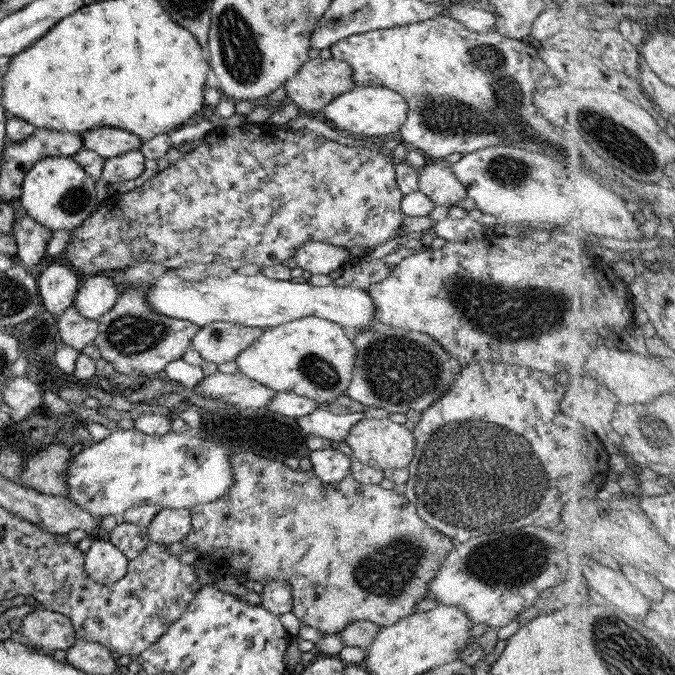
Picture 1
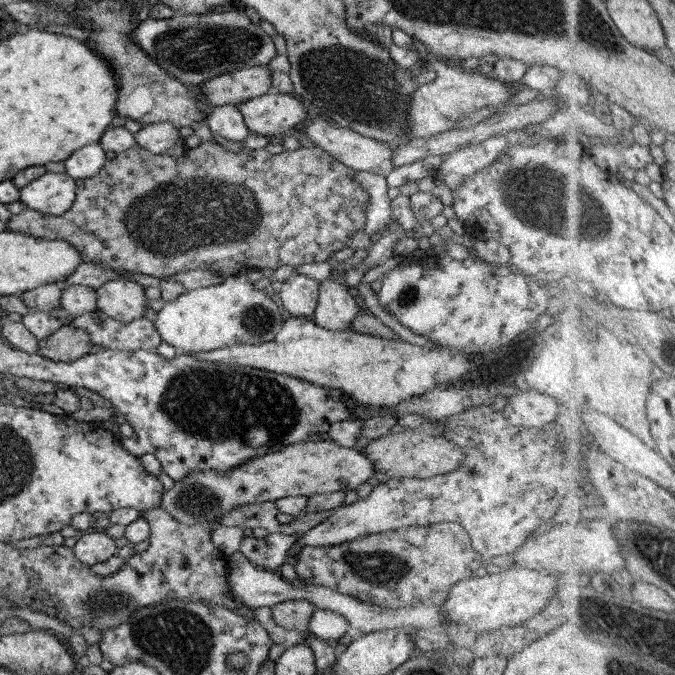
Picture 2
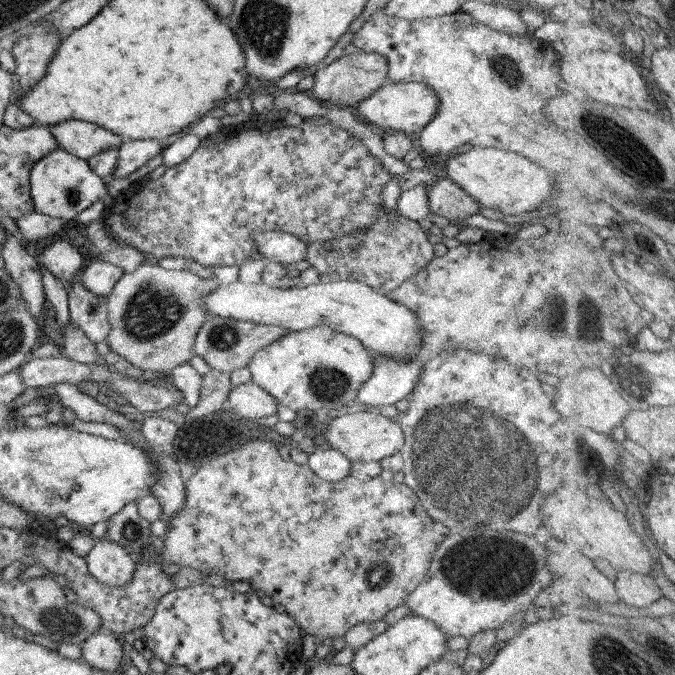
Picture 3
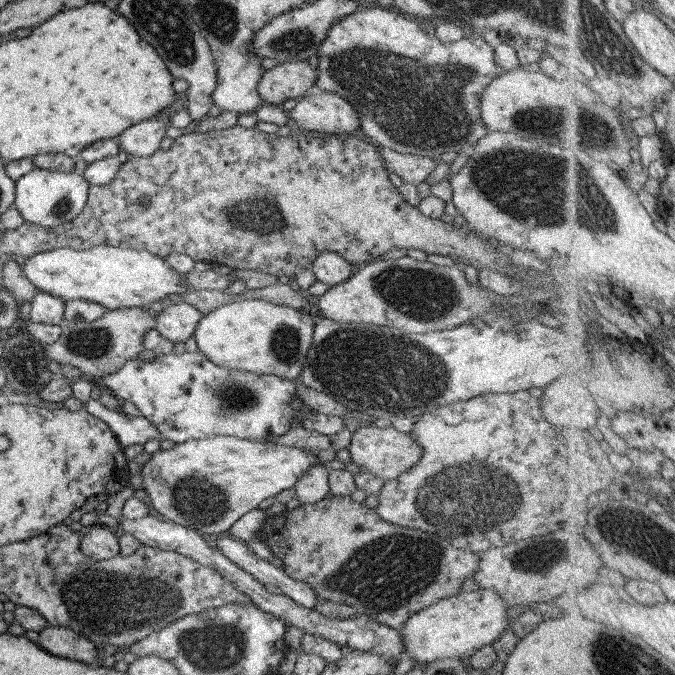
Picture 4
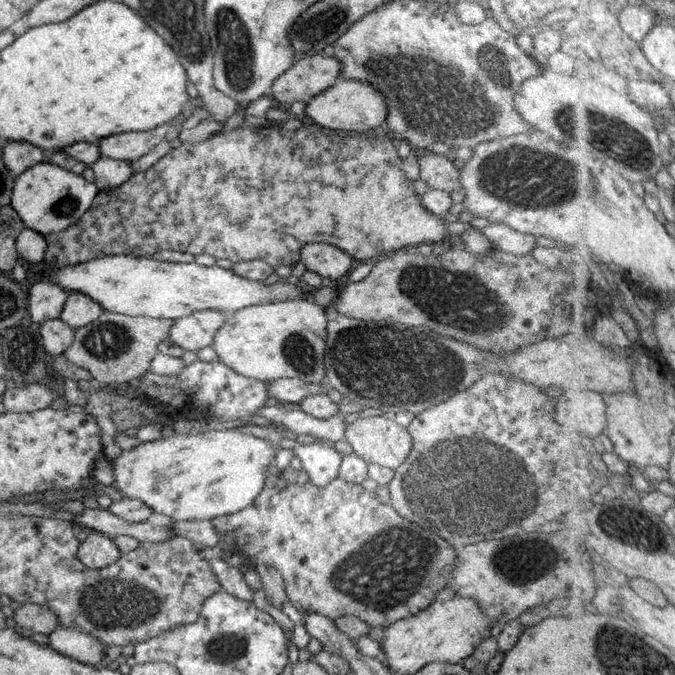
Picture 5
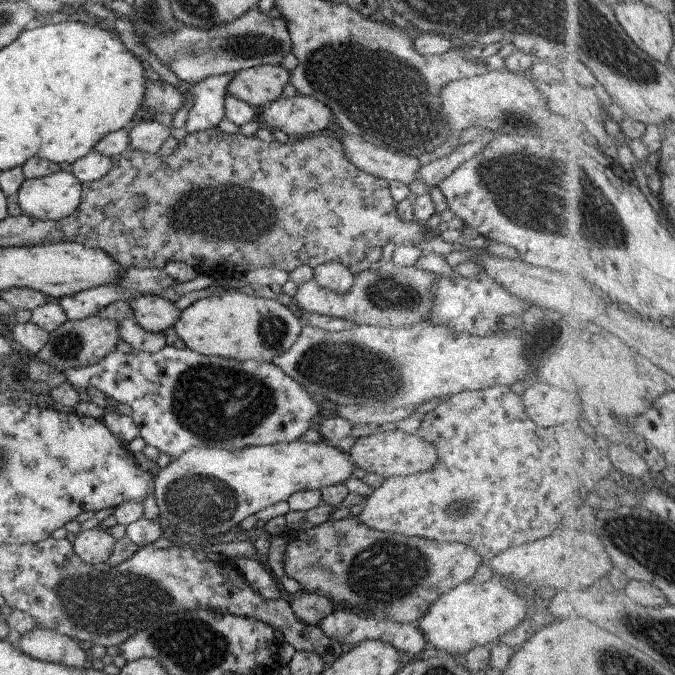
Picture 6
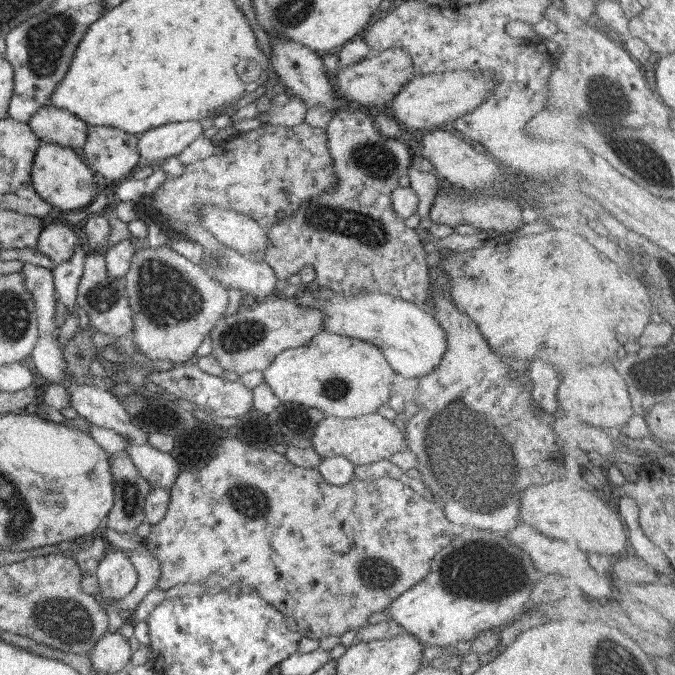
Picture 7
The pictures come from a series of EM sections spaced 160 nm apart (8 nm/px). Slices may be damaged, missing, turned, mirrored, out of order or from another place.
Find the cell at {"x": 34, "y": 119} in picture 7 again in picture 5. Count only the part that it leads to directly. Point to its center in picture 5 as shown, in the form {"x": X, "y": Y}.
{"x": 123, "y": 146}

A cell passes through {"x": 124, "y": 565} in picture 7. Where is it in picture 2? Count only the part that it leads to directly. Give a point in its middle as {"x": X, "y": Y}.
{"x": 92, "y": 547}

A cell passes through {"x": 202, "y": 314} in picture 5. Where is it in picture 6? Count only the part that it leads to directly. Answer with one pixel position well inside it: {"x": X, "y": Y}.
{"x": 157, "y": 315}

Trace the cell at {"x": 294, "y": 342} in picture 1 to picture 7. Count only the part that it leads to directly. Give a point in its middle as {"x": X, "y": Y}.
{"x": 342, "y": 376}

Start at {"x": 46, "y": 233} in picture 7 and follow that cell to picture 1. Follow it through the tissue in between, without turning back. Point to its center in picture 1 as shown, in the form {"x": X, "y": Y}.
{"x": 57, "y": 286}

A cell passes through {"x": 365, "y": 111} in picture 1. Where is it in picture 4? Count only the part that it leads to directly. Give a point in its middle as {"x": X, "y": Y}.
{"x": 320, "y": 112}

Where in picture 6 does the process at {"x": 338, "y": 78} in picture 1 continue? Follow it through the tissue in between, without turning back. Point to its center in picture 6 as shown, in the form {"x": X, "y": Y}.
{"x": 261, "y": 86}

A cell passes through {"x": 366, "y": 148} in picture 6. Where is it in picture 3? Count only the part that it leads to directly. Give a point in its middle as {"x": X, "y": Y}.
{"x": 447, "y": 199}

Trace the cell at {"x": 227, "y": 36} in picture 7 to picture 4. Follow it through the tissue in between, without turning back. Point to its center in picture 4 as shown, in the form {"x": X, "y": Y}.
{"x": 82, "y": 78}

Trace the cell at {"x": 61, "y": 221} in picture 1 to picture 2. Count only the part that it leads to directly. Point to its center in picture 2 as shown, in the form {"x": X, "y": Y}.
{"x": 51, "y": 194}

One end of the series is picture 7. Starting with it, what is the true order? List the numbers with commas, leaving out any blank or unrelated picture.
7, 3, 1, 5, 4, 6, 2

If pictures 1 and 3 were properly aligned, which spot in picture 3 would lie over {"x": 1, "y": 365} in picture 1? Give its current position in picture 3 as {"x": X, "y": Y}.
{"x": 2, "y": 364}

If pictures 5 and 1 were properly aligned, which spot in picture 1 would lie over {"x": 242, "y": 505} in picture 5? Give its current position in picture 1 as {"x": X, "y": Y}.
{"x": 238, "y": 505}

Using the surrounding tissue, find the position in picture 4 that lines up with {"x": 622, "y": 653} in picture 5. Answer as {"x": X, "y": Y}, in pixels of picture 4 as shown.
{"x": 616, "y": 653}

